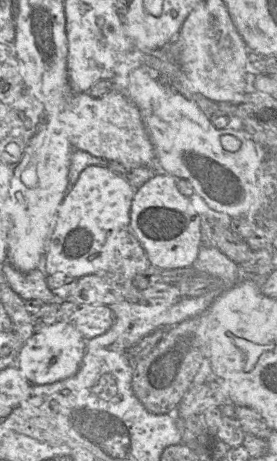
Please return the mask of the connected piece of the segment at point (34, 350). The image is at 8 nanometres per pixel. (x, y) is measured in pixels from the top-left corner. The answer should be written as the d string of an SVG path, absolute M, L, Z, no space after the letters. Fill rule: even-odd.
M71 321L56 322L36 331L22 346L18 367L25 378L35 385L52 384L75 375L82 363L87 340Z

